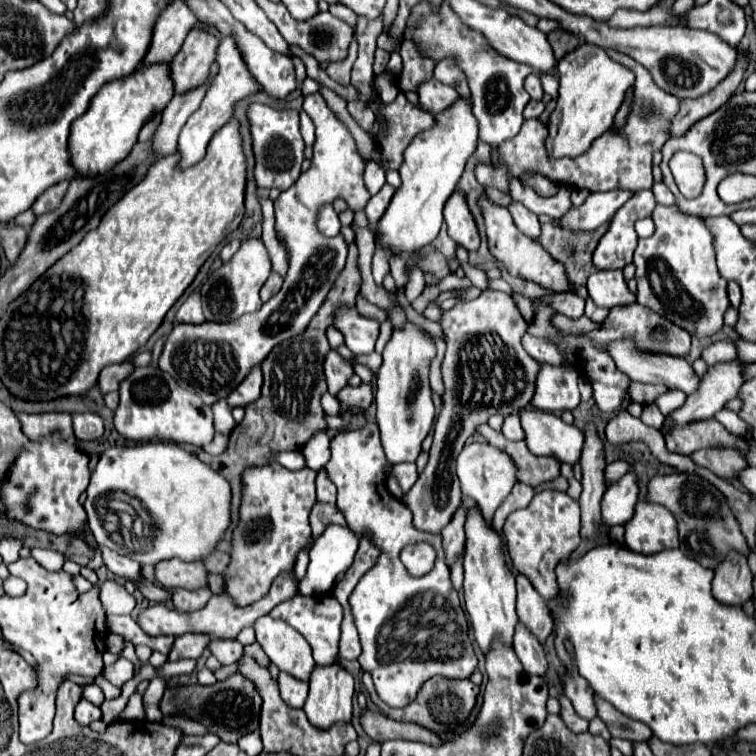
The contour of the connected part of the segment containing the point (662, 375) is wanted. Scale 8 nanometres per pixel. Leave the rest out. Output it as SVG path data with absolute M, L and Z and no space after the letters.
M617 340L617 342L611 342L609 346L605 346L607 354L615 360L617 368L629 376L631 380L637 380L637 382L647 382L647 384L663 384L667 386L669 390L677 388L685 394L693 394L699 386L699 380L691 368L691 364L685 360L685 358L677 358L677 356L663 356L663 354L653 354L653 352L643 352L643 348L639 348L635 344L635 340Z

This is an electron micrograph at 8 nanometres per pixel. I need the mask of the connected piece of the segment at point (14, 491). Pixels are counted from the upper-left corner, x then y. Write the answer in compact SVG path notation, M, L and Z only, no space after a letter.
M45 436L43 440L27 442L19 450L1 484L1 502L5 506L5 516L35 530L47 530L49 534L69 534L73 538L79 538L89 548L101 552L103 564L113 574L137 580L141 576L141 566L135 560L111 552L109 548L101 548L101 544L97 542L87 542L87 514L79 504L79 496L87 490L89 478L89 456L75 444L75 438L63 440L61 436Z

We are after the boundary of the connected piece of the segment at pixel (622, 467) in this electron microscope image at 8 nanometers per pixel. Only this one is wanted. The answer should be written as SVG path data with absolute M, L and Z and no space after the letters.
M623 459L608 463L605 468L605 482L616 482L629 471L628 469L629 464Z

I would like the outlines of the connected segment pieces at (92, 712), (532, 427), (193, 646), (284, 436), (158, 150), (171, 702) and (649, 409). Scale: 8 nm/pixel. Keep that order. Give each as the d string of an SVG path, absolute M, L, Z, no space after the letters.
M85 698L77 704L77 708L75 708L75 720L77 720L79 724L89 726L93 720L99 720L99 718L101 718L101 708L99 708L99 706L87 702Z
M521 412L525 442L535 456L551 456L559 462L577 464L583 448L583 432L565 424L559 416L549 412Z
M185 634L185 636L179 636L167 656L169 662L173 660L181 660L181 658L193 658L197 660L203 652L203 648L207 648L209 644L209 636L207 634Z
M349 246L349 256L343 272L337 276L325 304L319 308L311 324L303 334L297 334L279 346L275 346L263 360L263 390L261 398L251 402L245 410L245 418L231 432L227 450L221 456L207 456L199 452L199 458L207 462L215 472L219 472L231 484L231 514L239 510L241 502L241 472L245 466L267 464L267 456L279 450L301 450L305 442L319 430L325 430L325 412L319 398L327 392L327 382L323 374L323 360L329 352L325 338L327 326L333 324L335 312L341 306L353 306L359 294L359 268L357 268L357 246Z
M207 84L193 88L191 92L173 96L169 106L163 110L163 120L153 138L153 148L157 158L163 158L177 150L177 136L183 124L187 122L187 118L199 108L205 94L207 94Z
M231 674L229 678L215 682L211 686L187 684L167 688L159 702L159 710L163 712L163 716L187 714L189 718L195 718L199 724L203 724L209 730L209 734L217 734L223 742L237 742L241 736L255 732L259 728L261 696L247 678L243 678L241 674Z
M647 404L647 406L643 406L641 420L643 420L643 424L659 430L663 426L663 422L665 422L665 416L659 412L659 408L655 404Z

